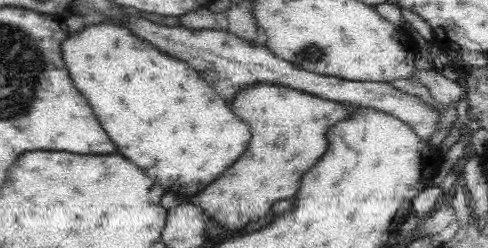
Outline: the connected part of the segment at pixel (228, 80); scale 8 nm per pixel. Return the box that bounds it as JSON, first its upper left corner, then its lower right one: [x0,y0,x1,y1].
[122,16,442,142]

